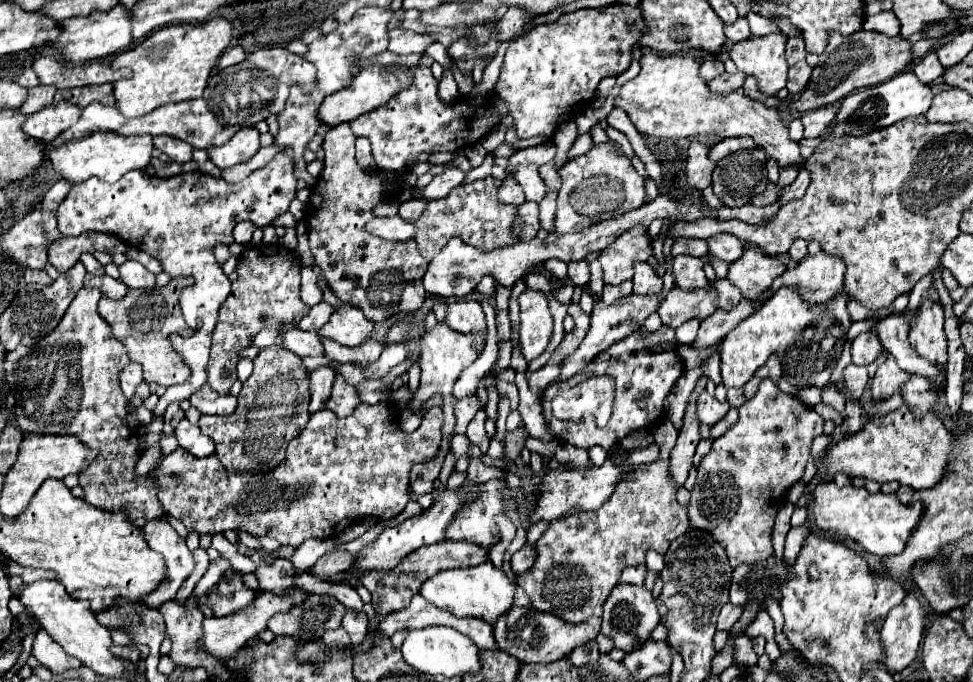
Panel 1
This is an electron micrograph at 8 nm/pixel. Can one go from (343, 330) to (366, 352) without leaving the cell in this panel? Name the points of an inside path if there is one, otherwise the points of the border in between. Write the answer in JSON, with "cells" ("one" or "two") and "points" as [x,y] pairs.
{"cells":"two","points":[[322,339],[336,341],[337,343],[344,345],[345,347],[358,347],[359,345],[361,345],[361,343],[364,343],[368,338],[370,338]]}

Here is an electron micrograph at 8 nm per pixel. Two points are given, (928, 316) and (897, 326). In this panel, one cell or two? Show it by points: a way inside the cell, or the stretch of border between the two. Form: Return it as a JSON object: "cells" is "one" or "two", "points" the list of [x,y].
{"cells":"two","points":[[911,323],[908,340],[911,342],[913,349],[928,362],[938,366],[941,371]]}

